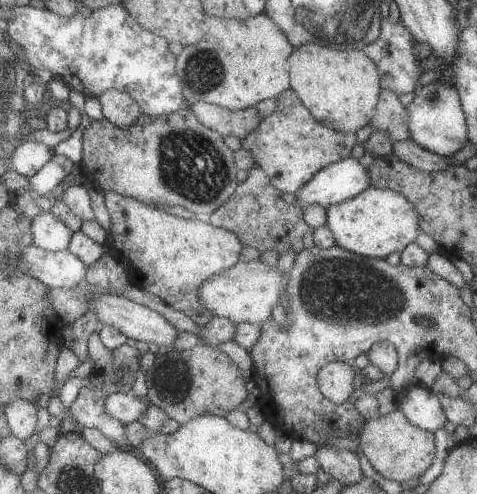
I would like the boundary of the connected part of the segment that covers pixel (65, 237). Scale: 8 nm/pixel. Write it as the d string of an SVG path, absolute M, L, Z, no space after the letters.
M50 210L40 213L38 217L32 218L32 221L32 232L38 247L50 252L69 250L74 232Z

